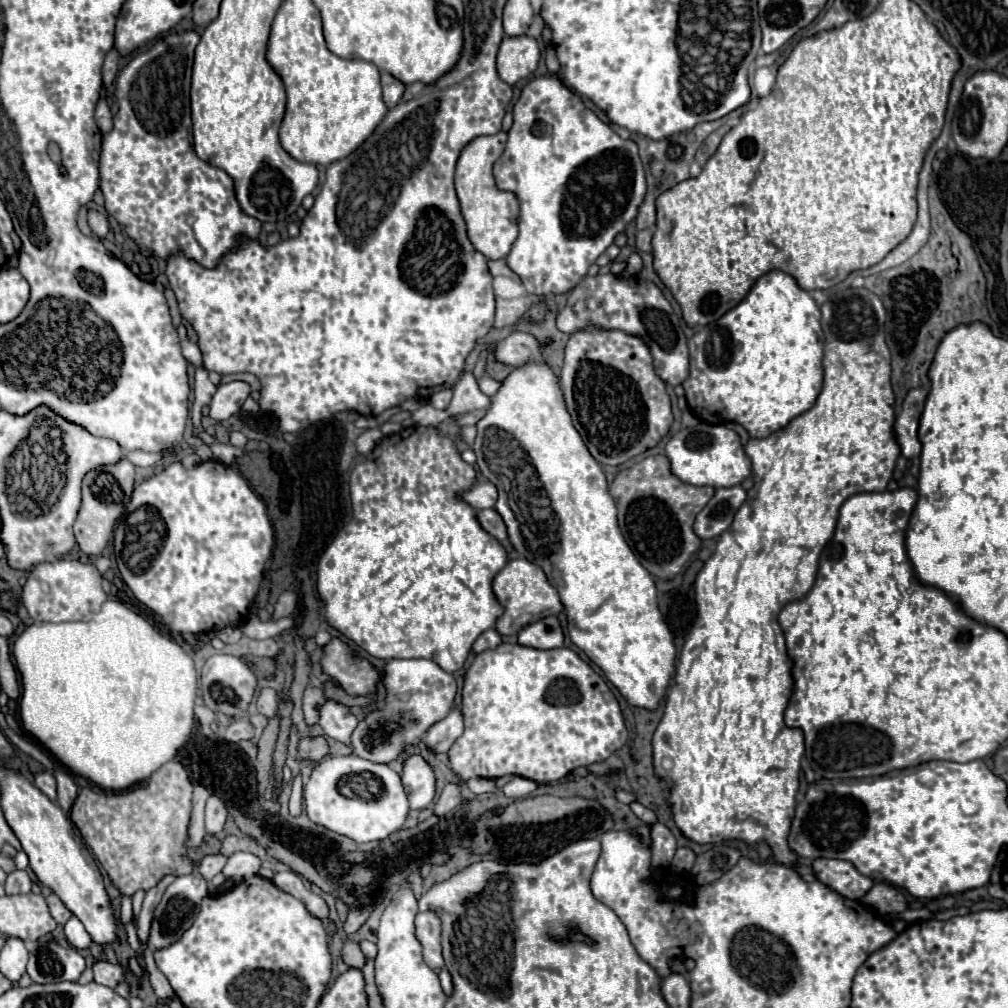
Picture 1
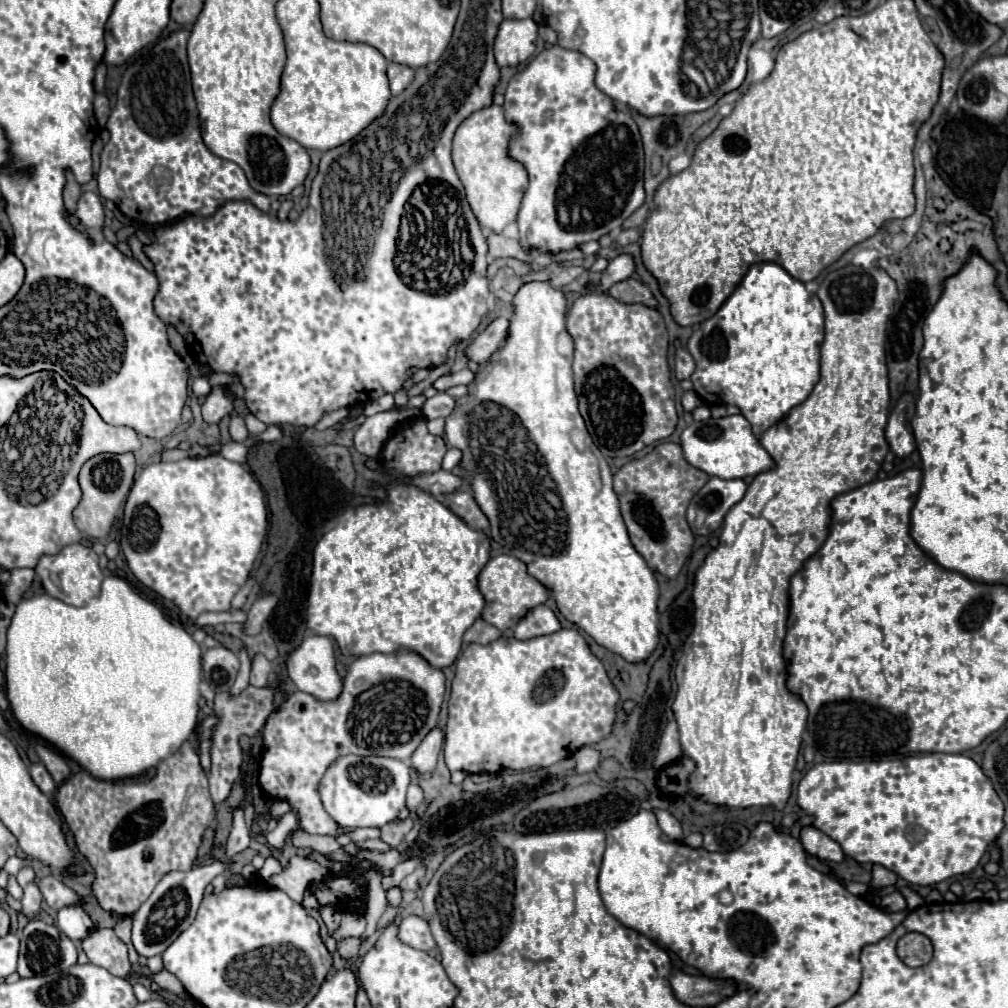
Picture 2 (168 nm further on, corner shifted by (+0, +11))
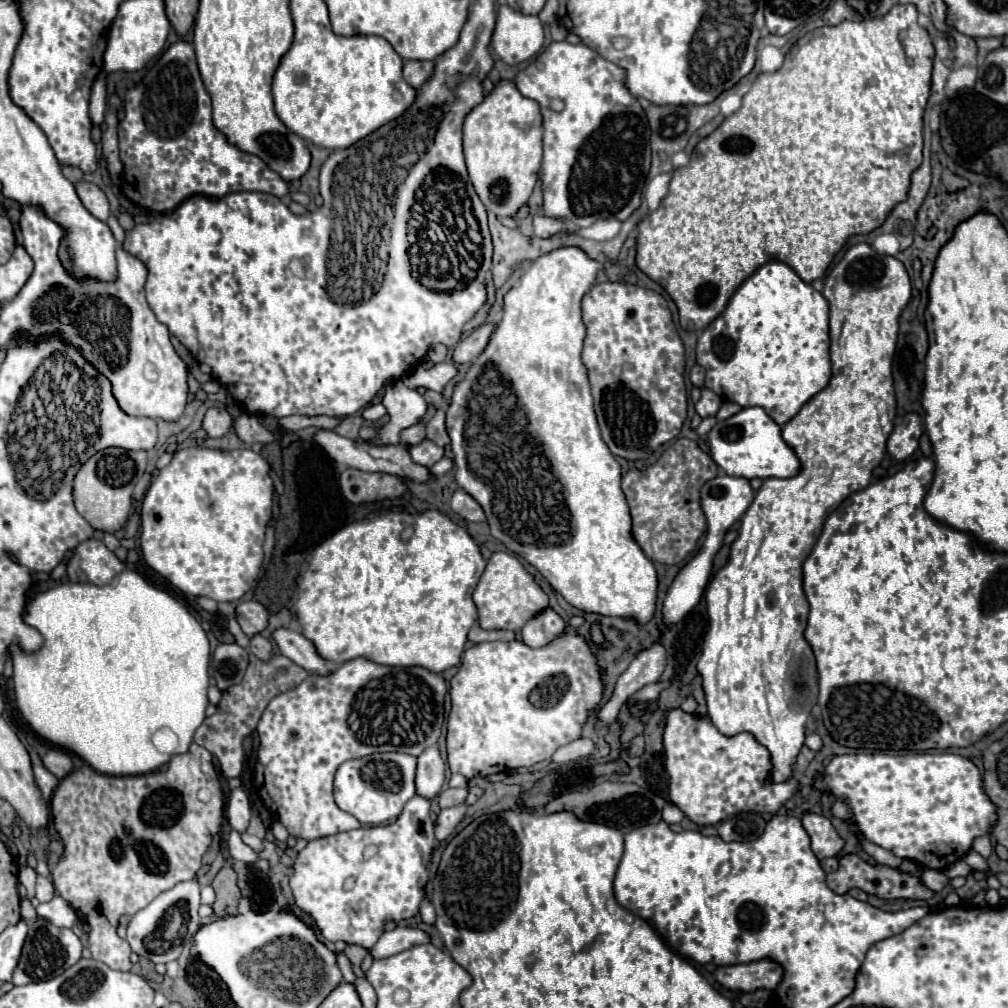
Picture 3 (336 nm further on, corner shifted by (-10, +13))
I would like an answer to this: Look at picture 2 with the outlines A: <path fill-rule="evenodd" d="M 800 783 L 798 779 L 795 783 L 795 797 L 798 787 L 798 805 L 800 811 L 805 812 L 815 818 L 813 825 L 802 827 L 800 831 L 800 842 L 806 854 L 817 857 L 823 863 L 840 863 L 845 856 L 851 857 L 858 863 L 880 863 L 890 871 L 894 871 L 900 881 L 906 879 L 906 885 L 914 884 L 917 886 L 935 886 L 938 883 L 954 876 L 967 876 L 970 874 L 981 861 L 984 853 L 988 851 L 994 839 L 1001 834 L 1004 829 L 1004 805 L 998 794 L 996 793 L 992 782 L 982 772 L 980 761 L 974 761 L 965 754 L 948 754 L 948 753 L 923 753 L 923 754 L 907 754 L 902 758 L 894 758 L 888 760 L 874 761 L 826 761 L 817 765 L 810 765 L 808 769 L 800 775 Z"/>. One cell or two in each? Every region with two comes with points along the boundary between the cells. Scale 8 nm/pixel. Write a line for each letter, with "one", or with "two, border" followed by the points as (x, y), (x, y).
A: two, border (812, 826), (827, 834), (845, 855)

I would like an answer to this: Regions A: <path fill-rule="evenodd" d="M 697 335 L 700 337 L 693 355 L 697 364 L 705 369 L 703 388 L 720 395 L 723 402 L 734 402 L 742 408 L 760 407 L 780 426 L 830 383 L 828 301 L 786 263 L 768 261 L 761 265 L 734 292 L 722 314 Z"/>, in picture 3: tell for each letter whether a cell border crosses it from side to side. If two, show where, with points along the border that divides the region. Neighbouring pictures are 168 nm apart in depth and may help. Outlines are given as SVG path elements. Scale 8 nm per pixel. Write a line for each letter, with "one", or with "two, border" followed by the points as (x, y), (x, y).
A: one

